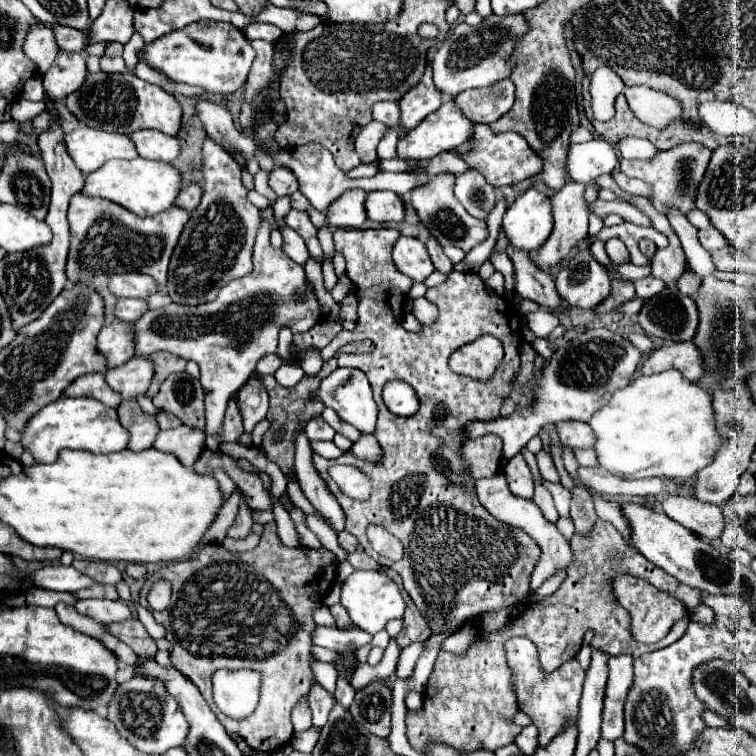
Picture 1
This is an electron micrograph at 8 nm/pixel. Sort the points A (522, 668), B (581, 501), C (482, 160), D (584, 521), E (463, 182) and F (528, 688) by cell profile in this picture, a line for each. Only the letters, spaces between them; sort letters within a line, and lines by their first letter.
A F
B D
C
E

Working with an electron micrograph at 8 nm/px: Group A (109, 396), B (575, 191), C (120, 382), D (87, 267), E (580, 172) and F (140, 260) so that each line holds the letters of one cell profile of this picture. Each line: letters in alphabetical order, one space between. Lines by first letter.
A
B
C
D F
E

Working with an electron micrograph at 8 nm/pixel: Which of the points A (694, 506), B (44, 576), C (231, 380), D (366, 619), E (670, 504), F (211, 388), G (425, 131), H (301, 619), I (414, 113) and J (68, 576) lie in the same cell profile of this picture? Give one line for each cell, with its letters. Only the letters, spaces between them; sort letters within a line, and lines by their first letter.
A E
B J
C F
D
G
H
I

